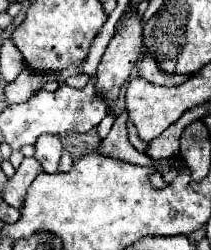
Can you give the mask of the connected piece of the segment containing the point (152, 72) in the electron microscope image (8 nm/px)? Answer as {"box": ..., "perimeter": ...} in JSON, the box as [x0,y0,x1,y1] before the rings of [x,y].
{"box":[137,53,189,87],"perimeter":[[[145,53],[137,61],[137,69],[139,69],[139,77],[143,77],[145,81],[151,81],[157,85],[167,85],[167,87],[169,85],[171,87],[181,85],[183,81],[189,79],[188,75],[165,75],[165,73],[161,73],[161,69],[155,65],[155,61]]]}

